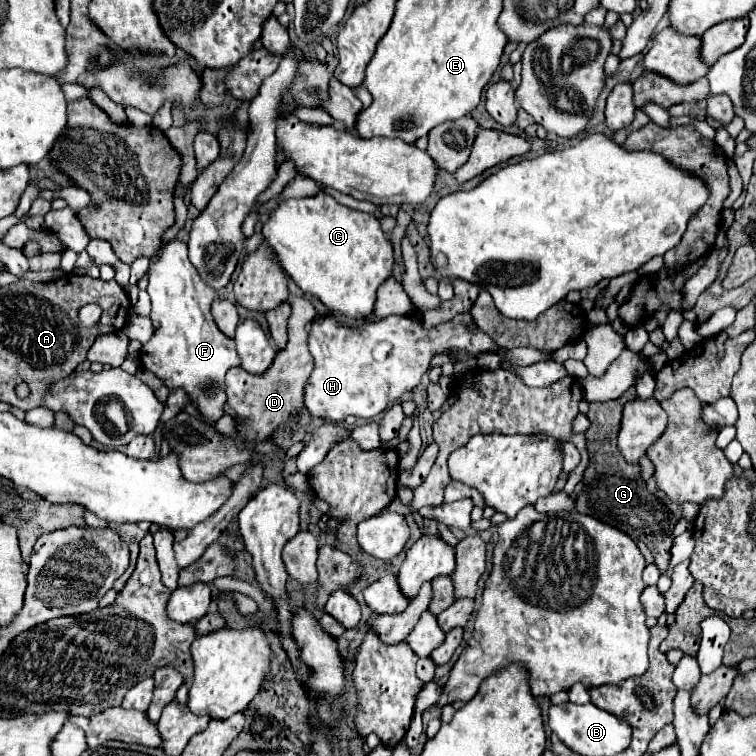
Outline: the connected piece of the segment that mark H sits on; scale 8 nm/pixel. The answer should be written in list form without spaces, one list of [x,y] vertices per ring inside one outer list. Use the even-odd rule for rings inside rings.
[[[416,311],[412,315],[390,315],[376,321],[366,321],[362,325],[342,325],[336,317],[316,317],[310,329],[310,353],[314,357],[314,371],[306,385],[306,409],[324,421],[342,421],[348,415],[370,419],[382,413],[388,405],[396,403],[404,391],[412,391],[422,375],[430,369],[430,359],[436,353],[448,349],[462,349],[472,355],[478,351],[494,351],[498,353],[498,345],[480,329],[472,331],[466,325],[470,323],[470,313],[460,313],[448,323],[440,323],[432,329],[422,327],[422,315]]]

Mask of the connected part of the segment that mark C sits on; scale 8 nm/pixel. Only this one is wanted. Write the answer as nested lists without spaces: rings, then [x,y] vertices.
[[[322,191],[316,197],[280,201],[262,233],[294,283],[350,321],[366,321],[374,311],[378,287],[394,277],[394,247],[378,219],[344,207]]]

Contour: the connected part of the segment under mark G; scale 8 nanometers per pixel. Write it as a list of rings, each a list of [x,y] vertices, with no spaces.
[[[630,387],[620,399],[612,401],[596,401],[590,403],[588,419],[592,427],[584,433],[588,439],[588,453],[590,465],[584,473],[584,489],[576,497],[576,511],[596,517],[630,537],[640,537],[654,555],[654,563],[670,561],[670,547],[672,547],[672,527],[676,525],[674,515],[660,503],[652,493],[646,491],[644,481],[640,477],[640,465],[630,465],[624,461],[616,447],[616,435],[620,429],[620,415],[626,401],[636,399],[636,389]]]

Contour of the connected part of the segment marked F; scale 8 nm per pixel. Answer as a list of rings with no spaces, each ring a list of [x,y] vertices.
[[[180,237],[162,241],[160,249],[152,257],[148,269],[148,295],[152,299],[150,319],[158,323],[158,329],[142,347],[140,361],[144,369],[156,373],[168,389],[182,387],[190,395],[192,403],[202,411],[204,421],[214,425],[214,421],[224,413],[224,375],[230,367],[240,365],[240,359],[234,339],[226,337],[210,315],[214,291],[200,279],[196,267],[192,267],[188,245]]]

